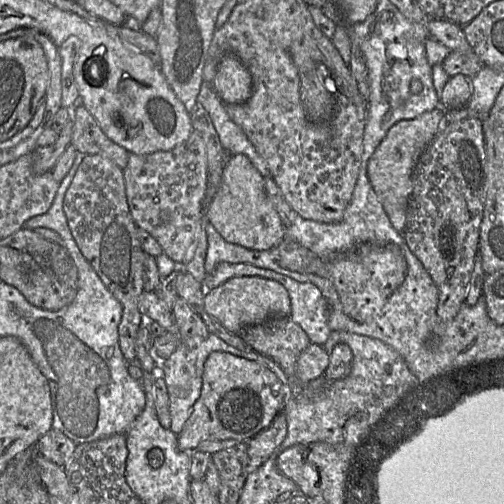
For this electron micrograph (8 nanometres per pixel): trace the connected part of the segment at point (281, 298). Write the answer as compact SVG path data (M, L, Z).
M236 276L206 291L204 308L228 331L239 334L243 328L263 322L272 316L290 316L291 301L286 288L273 279L261 276Z

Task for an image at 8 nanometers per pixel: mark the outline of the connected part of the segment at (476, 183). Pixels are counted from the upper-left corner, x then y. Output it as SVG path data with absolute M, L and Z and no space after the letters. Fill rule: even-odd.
M467 106L447 109L444 124L420 157L413 175L413 191L409 198L405 241L421 261L438 288L437 315L444 322L456 317L465 298L479 250L480 225L486 199L487 155L483 119Z

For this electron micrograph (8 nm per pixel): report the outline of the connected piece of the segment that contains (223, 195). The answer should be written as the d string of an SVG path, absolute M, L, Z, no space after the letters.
M244 154L228 156L220 186L204 214L226 241L248 249L269 250L285 235L281 218L266 194L264 178Z

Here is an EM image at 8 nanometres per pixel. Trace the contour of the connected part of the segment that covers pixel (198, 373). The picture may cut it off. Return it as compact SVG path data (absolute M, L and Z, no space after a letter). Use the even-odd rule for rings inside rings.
M212 333L196 348L188 348L181 341L176 350L162 363L163 378L166 382L170 398L170 429L176 435L179 435L183 430L194 404L200 397L203 385L204 365L208 356L214 351L226 351L237 356L258 361L264 365L266 365L266 358L270 358L250 347L247 347L247 350L236 348Z

